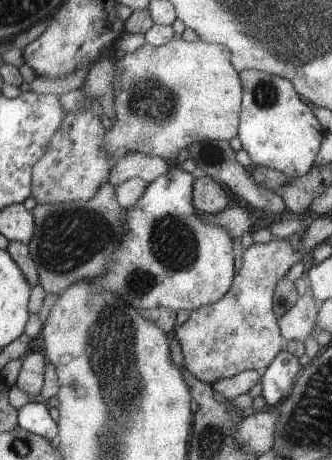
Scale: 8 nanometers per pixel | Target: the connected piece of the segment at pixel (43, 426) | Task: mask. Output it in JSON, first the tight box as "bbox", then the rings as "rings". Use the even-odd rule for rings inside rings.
{"bbox":[20,399,58,442],"rings":[[[31,399],[26,406],[20,408],[20,427],[52,442],[58,428],[57,423],[50,417],[49,410],[46,402]]]}

